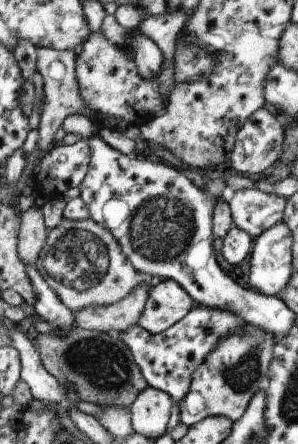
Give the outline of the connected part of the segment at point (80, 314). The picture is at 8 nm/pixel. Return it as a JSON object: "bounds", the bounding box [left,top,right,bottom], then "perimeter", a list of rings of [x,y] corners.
{"bounds":[75,283,152,333],"perimeter":[[[138,283],[116,303],[110,305],[88,305],[75,313],[75,325],[83,330],[122,333],[138,323],[148,290],[152,284]]]}

